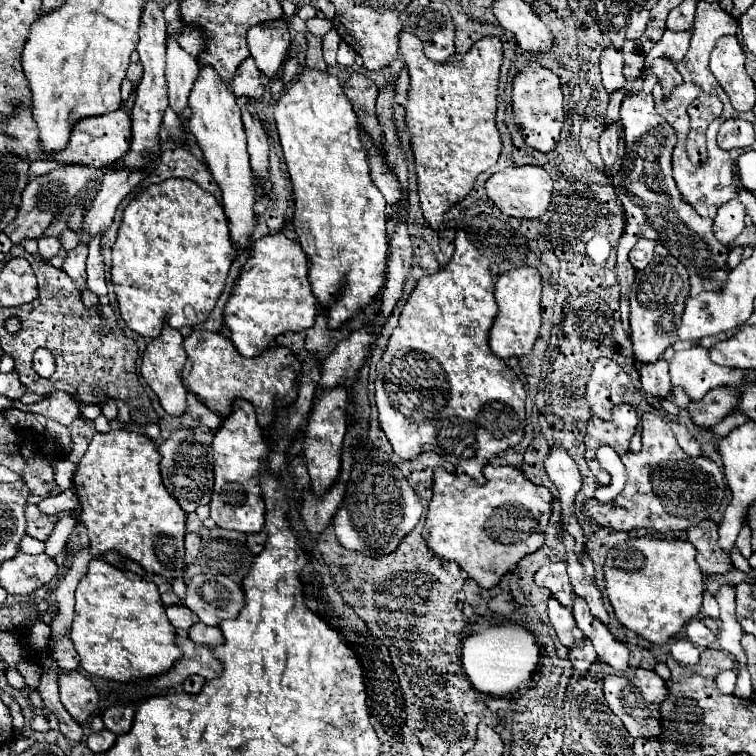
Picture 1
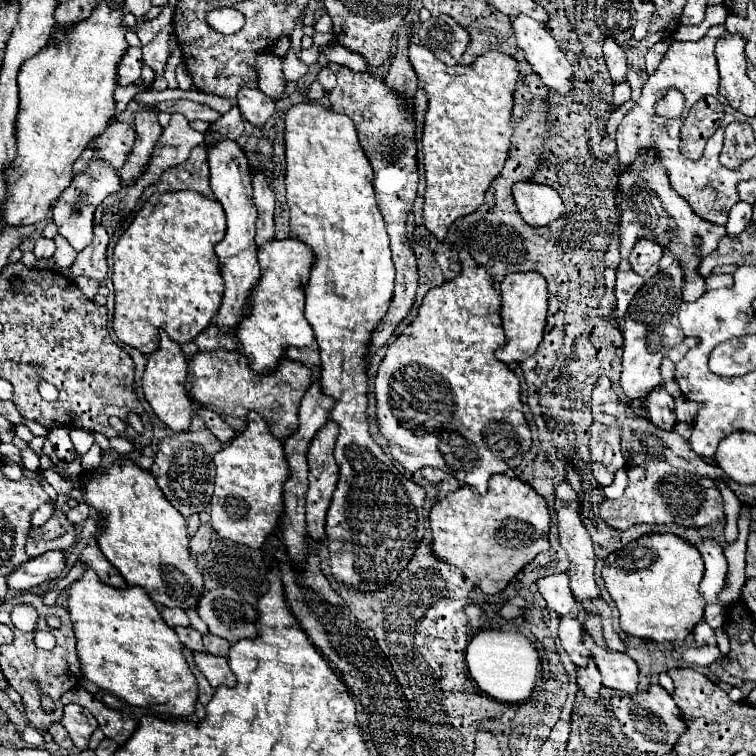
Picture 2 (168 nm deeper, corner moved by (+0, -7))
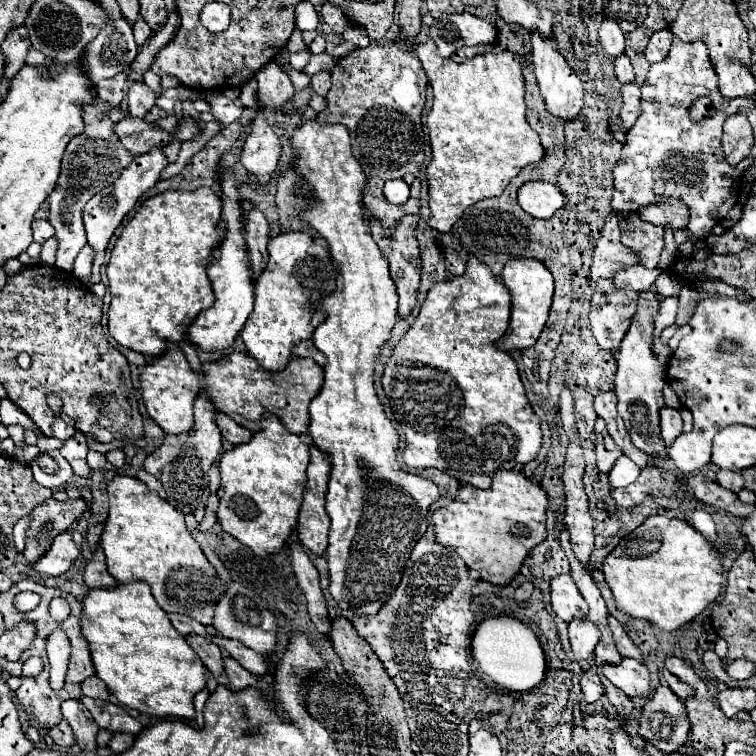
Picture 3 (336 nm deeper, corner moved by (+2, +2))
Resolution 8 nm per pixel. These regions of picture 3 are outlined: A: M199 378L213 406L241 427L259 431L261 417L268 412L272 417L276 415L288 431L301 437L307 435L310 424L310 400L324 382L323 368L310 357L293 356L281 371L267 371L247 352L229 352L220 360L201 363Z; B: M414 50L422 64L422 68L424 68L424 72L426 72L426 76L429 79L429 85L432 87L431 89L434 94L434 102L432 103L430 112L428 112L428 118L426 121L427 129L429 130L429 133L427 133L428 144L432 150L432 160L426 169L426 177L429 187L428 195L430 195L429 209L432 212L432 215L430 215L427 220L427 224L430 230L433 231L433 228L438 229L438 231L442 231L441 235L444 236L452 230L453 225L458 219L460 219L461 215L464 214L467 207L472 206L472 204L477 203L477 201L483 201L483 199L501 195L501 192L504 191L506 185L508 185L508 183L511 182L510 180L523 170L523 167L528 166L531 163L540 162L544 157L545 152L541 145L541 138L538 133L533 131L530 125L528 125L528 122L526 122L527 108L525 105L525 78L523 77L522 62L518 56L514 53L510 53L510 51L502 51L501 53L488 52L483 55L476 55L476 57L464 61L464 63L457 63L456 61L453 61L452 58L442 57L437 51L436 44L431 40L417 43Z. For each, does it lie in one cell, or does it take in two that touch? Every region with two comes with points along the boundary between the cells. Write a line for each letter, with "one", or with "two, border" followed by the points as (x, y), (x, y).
A: one
B: one

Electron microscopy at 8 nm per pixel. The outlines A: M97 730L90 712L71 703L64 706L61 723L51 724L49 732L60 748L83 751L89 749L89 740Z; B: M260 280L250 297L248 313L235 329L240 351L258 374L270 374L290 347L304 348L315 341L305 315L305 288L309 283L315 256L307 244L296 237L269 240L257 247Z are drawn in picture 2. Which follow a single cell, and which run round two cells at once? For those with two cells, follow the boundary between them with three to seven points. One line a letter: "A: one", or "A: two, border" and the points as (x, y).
A: two, border (61, 723), (69, 736), (75, 749)
B: one

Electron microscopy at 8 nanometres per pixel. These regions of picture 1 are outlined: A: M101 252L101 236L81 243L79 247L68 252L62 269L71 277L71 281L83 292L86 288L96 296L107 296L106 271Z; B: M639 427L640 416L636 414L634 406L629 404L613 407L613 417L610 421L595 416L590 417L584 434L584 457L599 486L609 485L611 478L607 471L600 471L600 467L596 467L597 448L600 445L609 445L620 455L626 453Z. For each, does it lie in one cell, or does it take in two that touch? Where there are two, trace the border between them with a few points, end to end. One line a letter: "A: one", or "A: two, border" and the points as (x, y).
A: two, border (86, 242), (85, 270), (87, 287)
B: one

